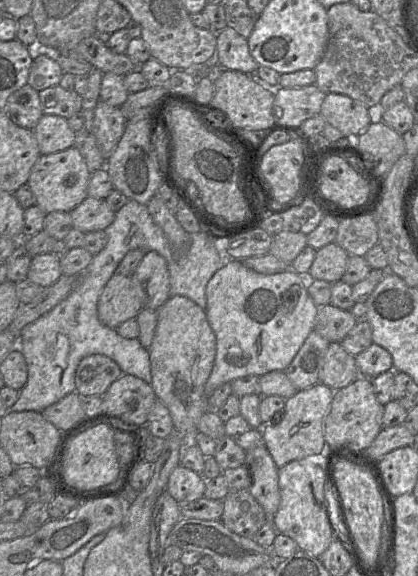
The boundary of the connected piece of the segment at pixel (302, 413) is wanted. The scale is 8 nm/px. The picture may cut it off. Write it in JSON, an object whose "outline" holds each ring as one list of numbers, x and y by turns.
{"outline":[[316,383,305,390,298,390,294,395,285,401,285,415,278,424,265,424,261,428,264,444,273,458,278,468,295,460,305,459,313,455,323,455,321,462,329,454,327,451,327,443,324,439,324,416,331,405,334,391,322,383]]}

